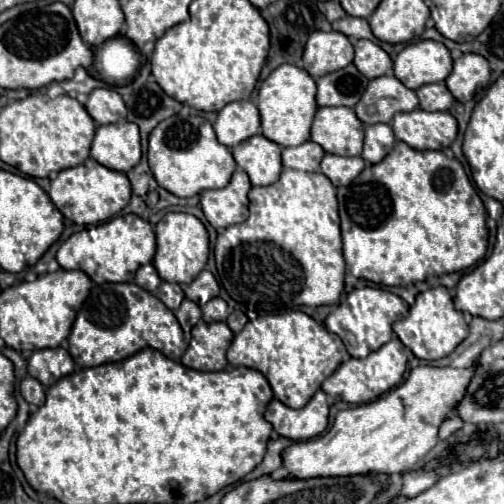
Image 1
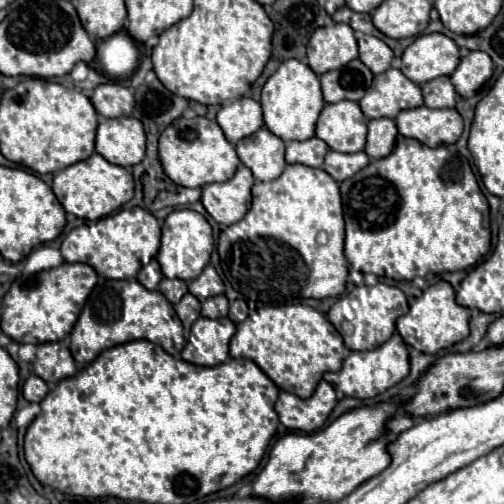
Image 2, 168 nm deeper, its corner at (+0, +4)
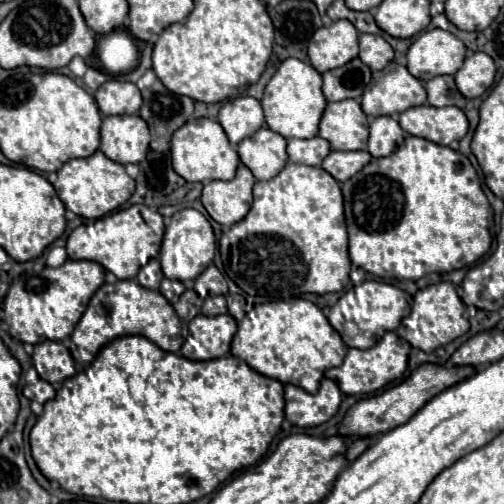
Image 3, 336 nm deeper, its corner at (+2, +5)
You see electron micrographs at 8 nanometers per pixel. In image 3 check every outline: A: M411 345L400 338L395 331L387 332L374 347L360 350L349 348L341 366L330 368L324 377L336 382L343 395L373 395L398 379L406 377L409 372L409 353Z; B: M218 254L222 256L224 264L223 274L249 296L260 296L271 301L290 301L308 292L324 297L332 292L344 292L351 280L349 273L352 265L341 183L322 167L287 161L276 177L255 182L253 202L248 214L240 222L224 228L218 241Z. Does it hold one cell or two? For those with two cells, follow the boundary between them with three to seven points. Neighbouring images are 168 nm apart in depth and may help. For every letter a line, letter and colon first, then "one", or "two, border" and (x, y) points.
A: one
B: one

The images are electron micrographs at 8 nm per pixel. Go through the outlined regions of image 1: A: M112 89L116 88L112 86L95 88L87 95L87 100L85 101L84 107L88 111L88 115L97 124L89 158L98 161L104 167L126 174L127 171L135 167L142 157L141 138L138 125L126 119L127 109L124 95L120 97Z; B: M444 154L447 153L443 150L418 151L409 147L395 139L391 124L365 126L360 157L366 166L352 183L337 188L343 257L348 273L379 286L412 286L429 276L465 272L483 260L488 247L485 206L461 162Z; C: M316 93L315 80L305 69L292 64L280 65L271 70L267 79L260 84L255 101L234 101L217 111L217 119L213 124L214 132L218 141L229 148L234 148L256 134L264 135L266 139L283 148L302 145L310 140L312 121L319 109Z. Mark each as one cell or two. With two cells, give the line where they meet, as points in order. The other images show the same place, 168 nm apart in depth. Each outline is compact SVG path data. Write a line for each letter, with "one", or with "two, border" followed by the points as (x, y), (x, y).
A: two, border (126, 121), (99, 124), (97, 126)
B: two, border (397, 140), (383, 158), (374, 164), (368, 163), (366, 165)
C: two, border (255, 100), (259, 117), (261, 133)

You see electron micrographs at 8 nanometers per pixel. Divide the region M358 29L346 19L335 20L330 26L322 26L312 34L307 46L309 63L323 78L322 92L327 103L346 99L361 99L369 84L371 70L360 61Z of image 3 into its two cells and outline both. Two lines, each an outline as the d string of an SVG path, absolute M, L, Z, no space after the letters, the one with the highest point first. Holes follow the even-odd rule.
M346 19L335 20L312 34L307 58L320 75L359 57L358 29Z
M360 57L354 58L344 66L324 72L322 92L327 103L346 99L360 100L372 82L371 72L370 68L360 61Z

